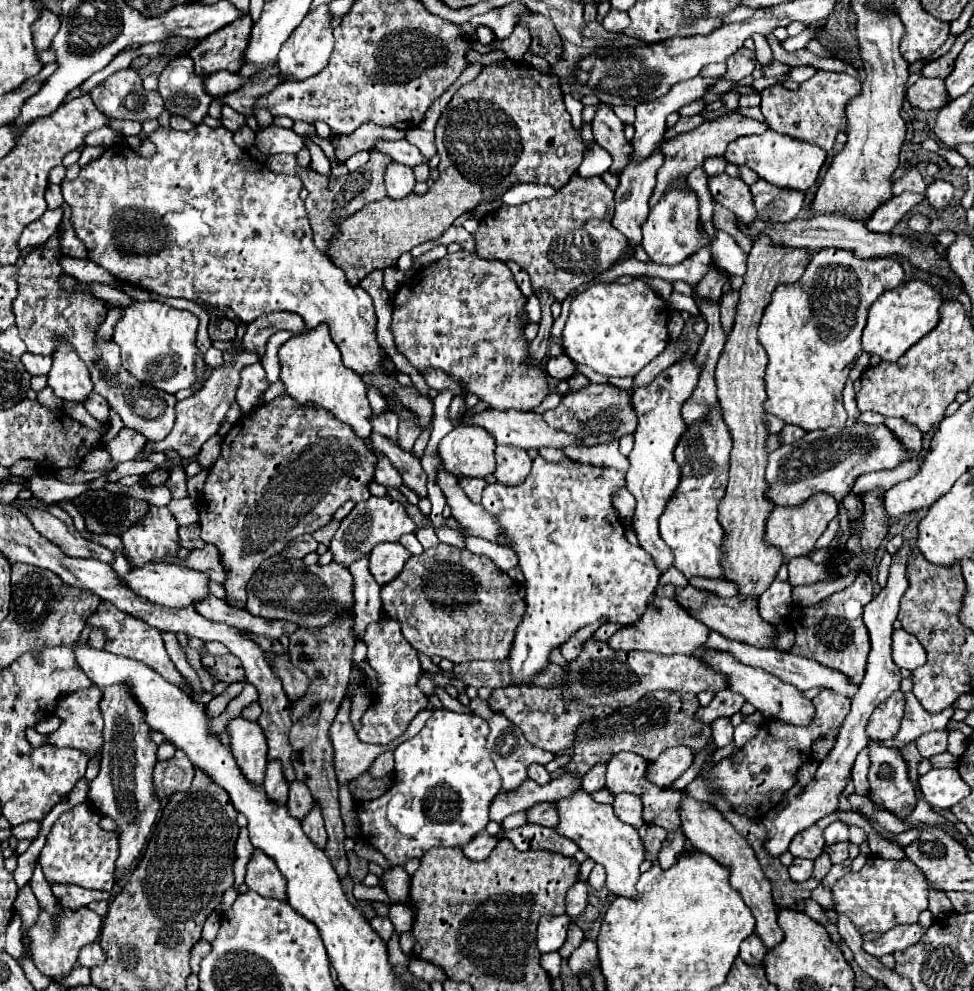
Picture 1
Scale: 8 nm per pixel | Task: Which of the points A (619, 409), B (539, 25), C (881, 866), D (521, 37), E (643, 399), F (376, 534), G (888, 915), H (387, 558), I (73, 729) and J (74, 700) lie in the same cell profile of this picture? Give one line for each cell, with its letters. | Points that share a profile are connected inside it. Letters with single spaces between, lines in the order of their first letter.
A
B
C G
D
E
F
H
I J

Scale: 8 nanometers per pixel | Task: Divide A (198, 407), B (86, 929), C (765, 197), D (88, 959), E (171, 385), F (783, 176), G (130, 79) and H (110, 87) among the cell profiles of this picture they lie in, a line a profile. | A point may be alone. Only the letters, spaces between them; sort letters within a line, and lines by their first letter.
A
B
C
D
E
F
G H

